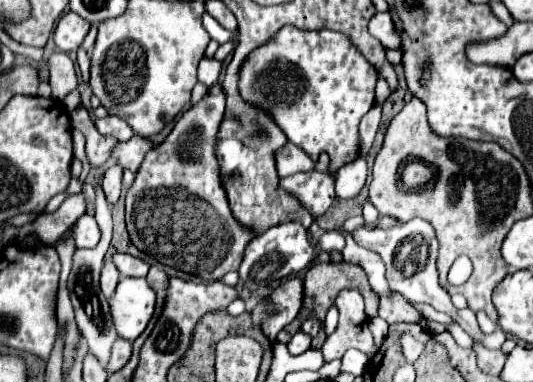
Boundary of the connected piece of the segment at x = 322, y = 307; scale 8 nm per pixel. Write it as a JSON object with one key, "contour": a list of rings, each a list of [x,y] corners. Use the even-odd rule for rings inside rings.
{"contour":[[[318,263],[310,267],[304,275],[304,307],[312,309],[312,299],[316,299],[316,315],[326,317],[336,293],[342,289],[358,289],[366,297],[366,315],[378,315],[378,295],[370,289],[364,269],[350,263]]]}

